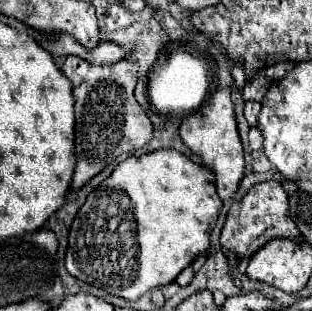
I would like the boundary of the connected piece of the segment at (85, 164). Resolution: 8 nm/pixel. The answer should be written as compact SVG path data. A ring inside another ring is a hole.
M65 57L63 73L73 81L75 95L75 155L77 167L71 189L83 187L119 155L141 149L153 137L153 123L137 103L133 91L139 77L139 63L121 59L113 65L93 65L81 57Z

